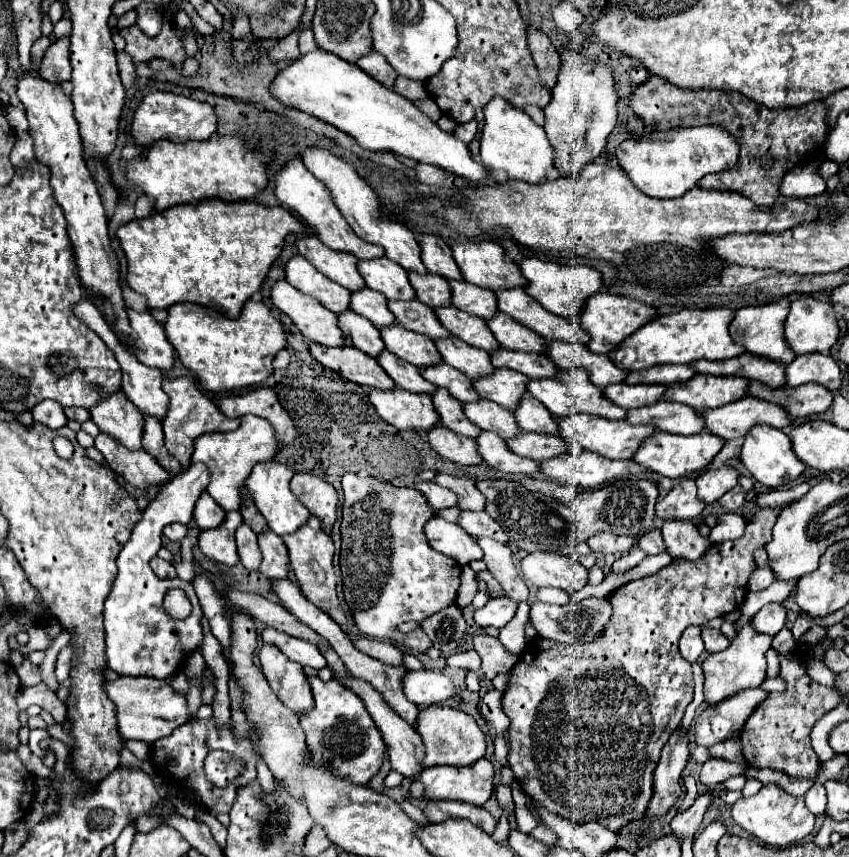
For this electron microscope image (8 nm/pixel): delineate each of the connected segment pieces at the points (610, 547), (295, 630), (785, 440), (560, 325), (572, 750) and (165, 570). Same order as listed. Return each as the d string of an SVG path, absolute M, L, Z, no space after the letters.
M604 531L602 535L594 535L586 543L590 545L590 549L594 553L612 553L616 557L626 555L634 547L634 539L632 537L614 535L614 533L608 533L608 531Z
M230 589L228 591L228 597L232 601L234 607L242 609L244 613L250 613L254 619L262 621L264 625L268 627L274 627L278 631L284 631L284 633L290 633L292 637L300 637L304 641L310 641L314 643L322 655L326 657L328 661L328 667L340 675L340 677L346 677L350 675L348 669L344 667L342 659L338 657L338 653L330 647L330 643L326 643L324 637L320 637L316 631L312 631L308 625L300 623L292 613L288 613L280 603L272 601L272 599L266 599L266 597L260 597L260 595L250 595L250 593L242 593L242 591L234 591Z
M758 425L746 435L740 457L742 457L742 463L746 465L746 469L752 473L752 477L770 489L776 489L780 485L794 481L806 469L806 465L794 455L790 437L782 429L774 429L770 425Z
M506 289L498 291L498 309L528 329L536 331L550 341L568 341L568 343L588 343L588 333L570 319L558 317L546 311L536 299L526 295L524 289Z
M774 507L774 509L762 509L760 513L756 513L752 517L752 521L748 521L746 525L746 533L736 539L736 541L724 541L716 547L712 547L702 559L698 561L686 561L686 559L674 559L668 567L660 569L654 575L630 581L626 585L622 585L618 591L614 591L612 601L614 601L614 619L606 625L606 631L602 631L602 635L598 637L598 643L592 643L590 647L582 647L582 645L564 645L564 643L554 643L550 639L542 639L536 637L526 645L526 651L522 655L522 659L514 665L514 669L510 671L510 683L504 691L502 697L502 709L504 713L510 717L510 767L514 773L514 779L520 783L520 789L536 803L540 803L542 807L546 807L550 813L570 819L576 825L588 823L588 821L596 821L604 827L608 827L610 831L620 831L622 827L626 827L632 821L638 821L644 817L648 803L652 799L652 777L654 777L654 769L658 765L658 755L666 743L666 739L670 737L670 731L674 731L674 727L678 727L678 723L684 717L684 709L688 707L688 703L692 701L692 691L694 691L694 681L692 681L692 665L682 659L680 651L678 651L678 639L682 635L682 631L690 625L706 625L710 619L714 617L724 617L726 613L738 609L746 597L746 581L752 575L752 571L756 569L754 563L754 549L764 547L770 541L772 535L772 527L774 527L774 519L778 517L778 511L782 507Z
M154 557L154 559L150 561L150 567L152 567L152 571L154 571L160 579L174 579L174 577L176 577L176 571L174 571L172 563L168 563L168 561L160 559L160 557Z

